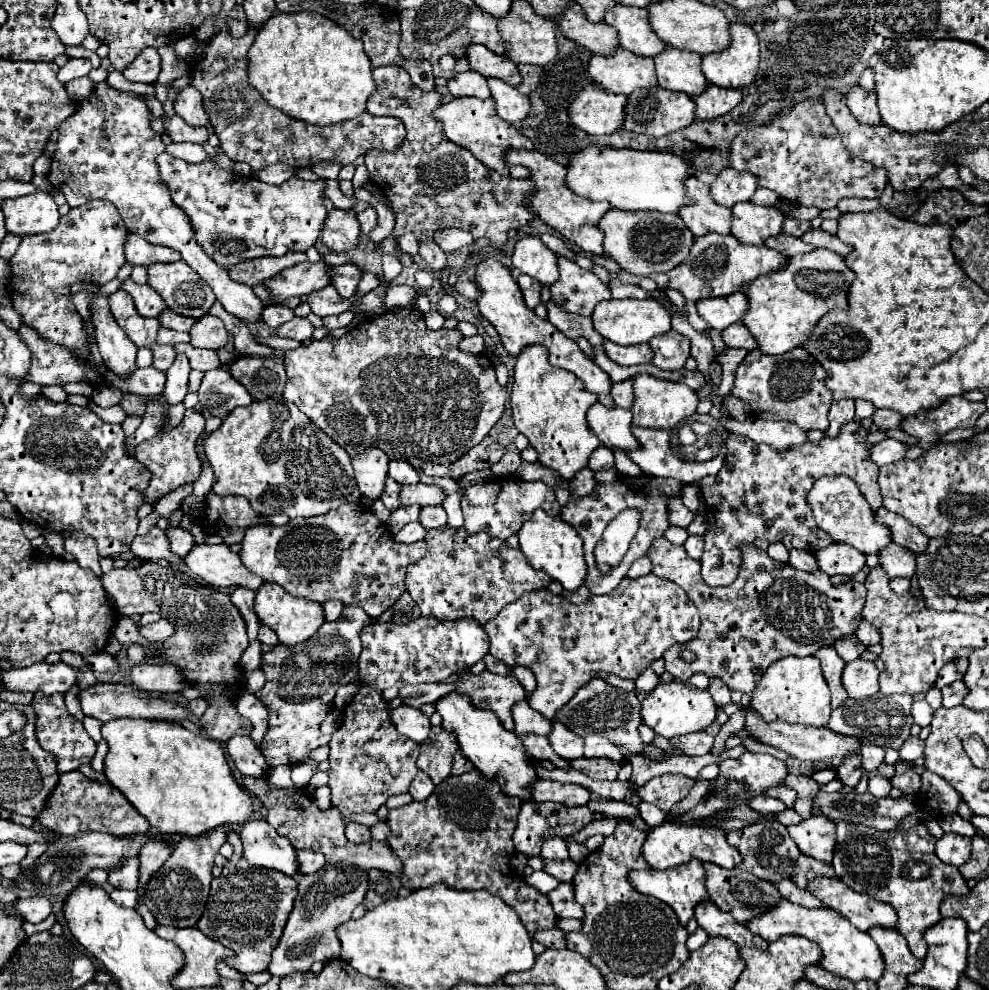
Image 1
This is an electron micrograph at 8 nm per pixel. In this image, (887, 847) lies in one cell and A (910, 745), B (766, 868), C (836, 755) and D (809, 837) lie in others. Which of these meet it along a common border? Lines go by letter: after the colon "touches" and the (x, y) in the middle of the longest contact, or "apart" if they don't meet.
A: apart
B: touches (833, 869)
C: apart
D: touches (834, 841)

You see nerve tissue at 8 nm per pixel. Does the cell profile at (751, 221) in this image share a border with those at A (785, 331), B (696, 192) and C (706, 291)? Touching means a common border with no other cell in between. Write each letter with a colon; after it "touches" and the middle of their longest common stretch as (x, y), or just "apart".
A: apart
B: touches (731, 220)
C: touches (744, 243)

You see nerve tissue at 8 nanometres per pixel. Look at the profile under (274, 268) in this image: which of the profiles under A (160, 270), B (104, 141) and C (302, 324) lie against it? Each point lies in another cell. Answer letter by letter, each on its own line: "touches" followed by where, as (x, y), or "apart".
A: apart
B: touches (237, 281)
C: apart

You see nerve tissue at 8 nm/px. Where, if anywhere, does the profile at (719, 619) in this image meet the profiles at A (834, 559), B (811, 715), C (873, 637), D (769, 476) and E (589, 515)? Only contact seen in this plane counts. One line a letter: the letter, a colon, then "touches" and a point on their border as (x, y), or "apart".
A: touches (824, 572)
B: touches (775, 662)
C: touches (857, 626)
D: touches (736, 575)
E: touches (652, 543)

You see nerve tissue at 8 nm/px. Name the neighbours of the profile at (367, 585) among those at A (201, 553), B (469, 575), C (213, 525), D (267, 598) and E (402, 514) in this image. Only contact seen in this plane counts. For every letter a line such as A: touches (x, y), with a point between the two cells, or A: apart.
A: touches (248, 569)
B: touches (413, 563)
C: touches (250, 527)
D: touches (291, 593)
E: touches (388, 529)

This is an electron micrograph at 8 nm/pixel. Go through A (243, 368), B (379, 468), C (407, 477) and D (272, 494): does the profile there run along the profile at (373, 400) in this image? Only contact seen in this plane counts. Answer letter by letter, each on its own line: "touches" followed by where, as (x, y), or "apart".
A: touches (286, 377)
B: touches (377, 447)
C: touches (406, 462)
D: touches (317, 425)

